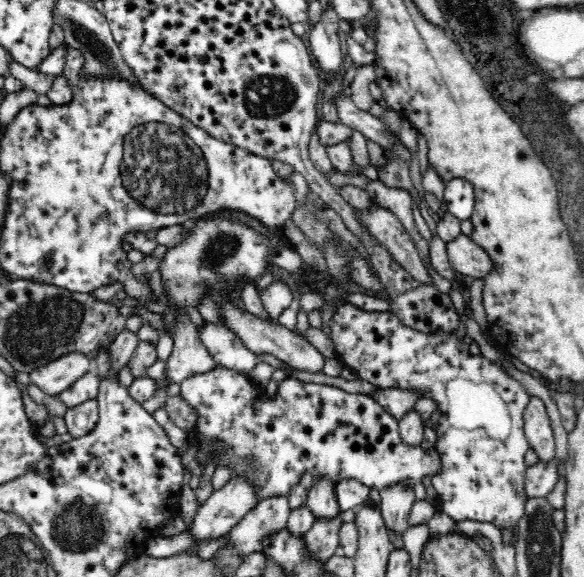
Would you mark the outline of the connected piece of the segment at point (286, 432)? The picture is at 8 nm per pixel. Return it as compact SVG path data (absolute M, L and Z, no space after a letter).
M216 365L214 369L210 369L210 371L206 371L206 373L193 375L188 379L184 379L184 381L181 381L177 385L177 388L178 395L184 399L184 402L188 402L188 405L196 412L196 425L187 431L189 435L188 446L186 447L186 450L179 452L183 468L185 470L188 469L192 476L200 479L201 477L204 477L208 463L217 463L215 470L219 466L223 468L227 466L230 469L232 478L244 478L244 482L254 488L254 492L256 492L256 504L259 501L271 497L287 497L290 490L296 484L299 484L300 479L307 473L309 473L315 481L322 478L333 484L345 479L355 479L356 482L364 484L368 489L375 488L380 492L384 488L396 485L404 479L412 478L420 481L425 475L434 476L442 466L440 455L438 455L436 450L428 452L420 448L420 446L404 446L404 442L402 442L402 438L400 437L399 421L388 414L388 412L384 410L379 403L376 403L376 400L372 399L372 396L369 394L355 394L330 385L312 382L305 383L304 381L288 376L280 383L277 393L273 397L268 397L264 387L255 385L248 377L235 372L234 370L226 369L225 367L218 365Z

